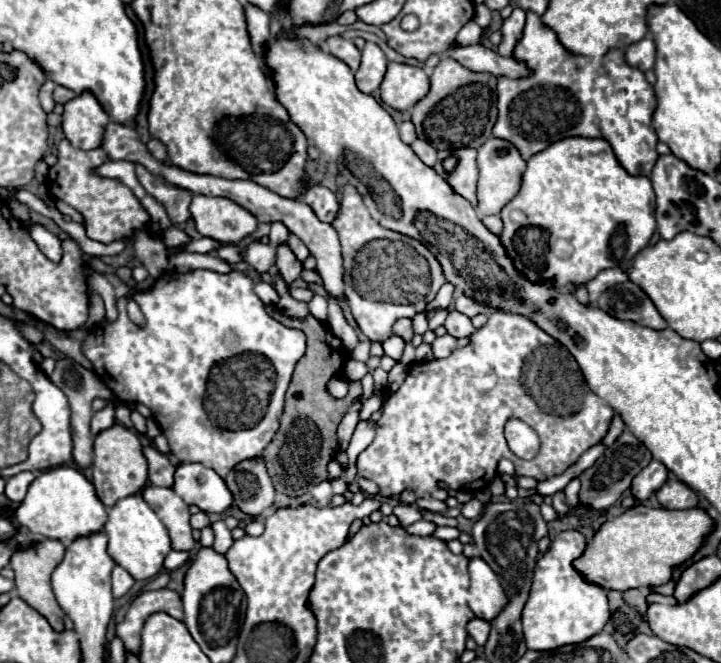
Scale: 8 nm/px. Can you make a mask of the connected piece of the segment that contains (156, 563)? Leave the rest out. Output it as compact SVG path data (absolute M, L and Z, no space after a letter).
M139 494L119 500L109 510L109 520L103 530L109 536L109 556L119 566L123 566L135 580L155 578L163 570L163 560L171 552L171 540L161 518Z

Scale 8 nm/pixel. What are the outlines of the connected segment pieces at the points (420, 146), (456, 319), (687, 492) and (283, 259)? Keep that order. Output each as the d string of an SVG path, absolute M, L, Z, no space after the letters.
M415 140L413 144L411 144L411 148L413 148L413 152L419 156L419 160L423 162L423 164L427 164L427 166L435 166L435 162L437 162L437 152L435 152L435 148L431 146L431 144L427 144L425 140Z
M451 310L447 314L447 320L445 320L445 328L451 336L455 338L463 338L463 336L471 336L475 332L473 324L471 324L471 318L469 316L463 316L461 312L457 310Z
M669 478L659 490L657 490L657 500L663 508L695 508L699 504L699 494L689 488L685 482L677 478Z
M281 244L281 246L279 246L275 266L279 268L279 274L283 276L283 280L285 280L287 286L293 284L293 282L299 278L301 270L303 270L303 264L295 258L295 254L291 252L291 248L289 248L287 244Z

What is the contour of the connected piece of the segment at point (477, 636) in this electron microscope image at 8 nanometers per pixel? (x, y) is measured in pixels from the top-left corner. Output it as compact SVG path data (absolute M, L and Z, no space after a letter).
M475 618L475 620L471 620L471 622L467 624L467 632L469 632L469 636L471 636L471 638L473 638L473 640L475 640L479 646L483 646L483 644L487 642L489 622Z

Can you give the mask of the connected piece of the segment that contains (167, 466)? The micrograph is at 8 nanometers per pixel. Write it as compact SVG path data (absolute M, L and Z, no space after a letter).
M145 446L143 456L147 458L147 466L149 466L149 482L155 486L167 486L169 488L173 484L175 466L167 460L167 456L163 456L153 446Z

